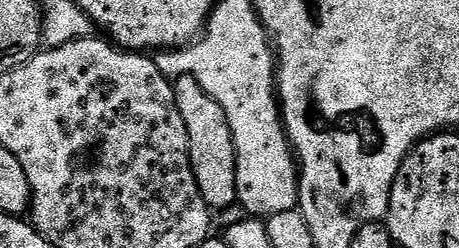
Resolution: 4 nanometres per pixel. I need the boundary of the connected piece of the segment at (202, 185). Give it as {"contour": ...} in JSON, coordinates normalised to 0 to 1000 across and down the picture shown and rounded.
{"contour":[[[390,306],[375,327],[381,411],[390,427],[390,460],[399,460],[399,508],[407,508],[412,560],[412,633],[425,702],[425,734],[434,750],[434,782],[442,782],[442,815],[451,815],[458,847],[488,847],[516,823],[516,738],[512,734],[512,573],[503,556],[503,508],[495,508],[495,460],[486,460],[486,427],[425,331],[414,306]]]}

